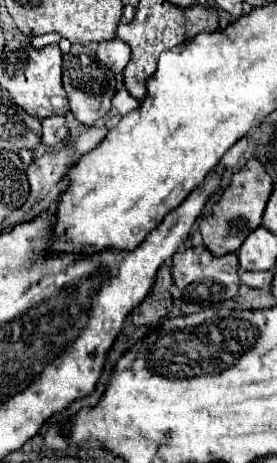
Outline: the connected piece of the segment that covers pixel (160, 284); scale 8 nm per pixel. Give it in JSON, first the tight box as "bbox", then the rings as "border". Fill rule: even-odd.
{"bbox":[131,264,173,326],"border":[[[163,264],[159,268],[159,272],[157,272],[155,286],[151,288],[151,292],[147,294],[147,298],[139,306],[141,314],[131,314],[135,326],[151,326],[151,324],[161,322],[163,318],[167,318],[167,314],[173,308],[173,296],[169,292],[171,286],[173,286],[171,268]]]}

